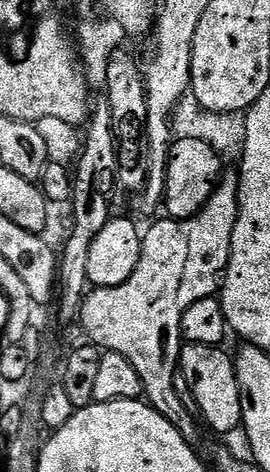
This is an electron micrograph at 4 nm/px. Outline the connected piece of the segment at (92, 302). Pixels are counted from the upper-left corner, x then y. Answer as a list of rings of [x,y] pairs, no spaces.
[[[225,170],[216,192],[194,217],[161,217],[149,231],[143,232],[138,269],[134,269],[125,283],[89,290],[81,305],[78,323],[92,338],[89,340],[104,351],[126,357],[130,365],[138,369],[144,386],[143,398],[148,406],[162,413],[162,417],[189,441],[199,437],[201,424],[193,408],[187,407],[182,397],[178,397],[176,388],[182,313],[186,313],[194,301],[211,299],[219,292],[222,276],[228,270],[239,208],[240,176],[235,170]]]

